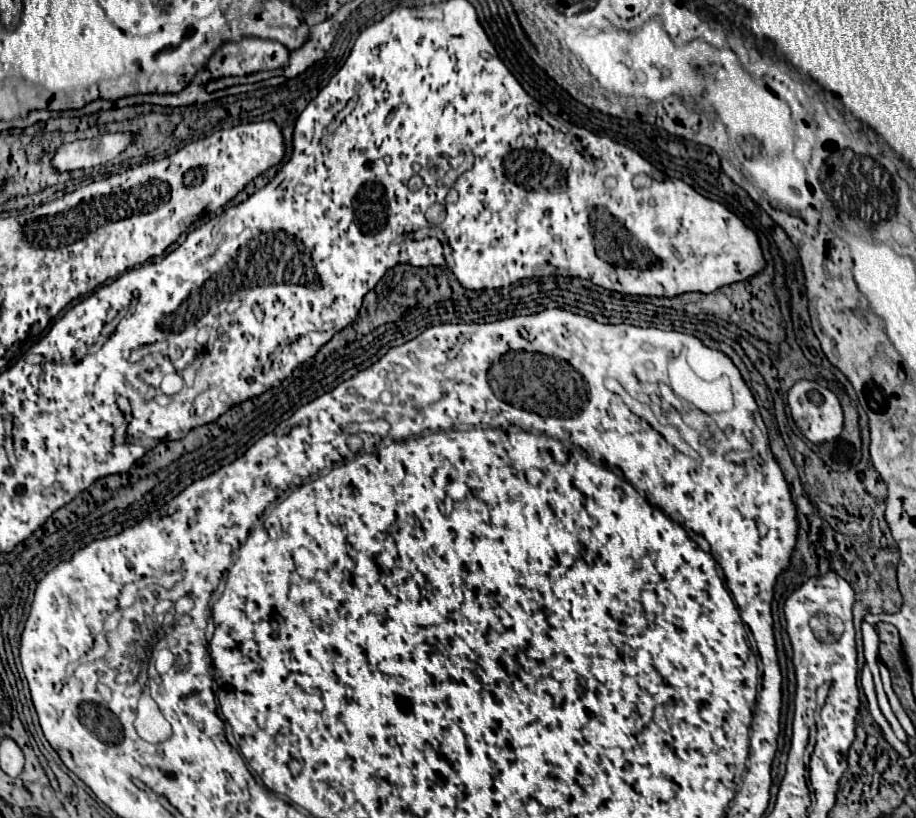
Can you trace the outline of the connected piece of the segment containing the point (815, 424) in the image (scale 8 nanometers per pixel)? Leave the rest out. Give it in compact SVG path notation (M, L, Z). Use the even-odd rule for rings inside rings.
M797 381L789 389L795 425L811 443L833 441L843 429L843 411L835 393L815 381Z

